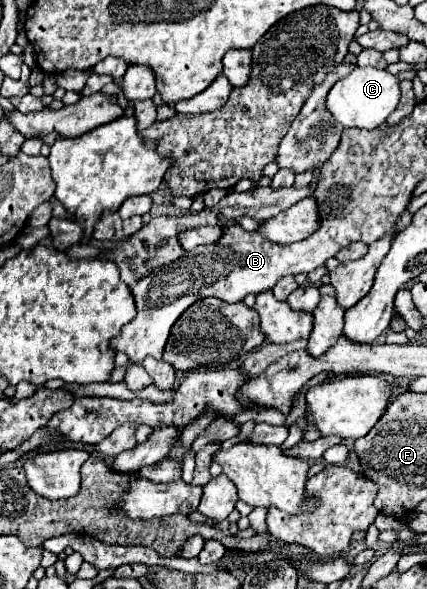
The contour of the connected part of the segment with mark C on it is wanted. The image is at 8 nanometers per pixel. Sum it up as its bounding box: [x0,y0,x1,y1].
[328,67,400,129]

